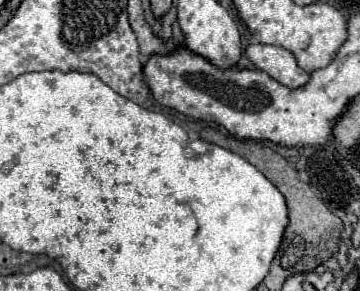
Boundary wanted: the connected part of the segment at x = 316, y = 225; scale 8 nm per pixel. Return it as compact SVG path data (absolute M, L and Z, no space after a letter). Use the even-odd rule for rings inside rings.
M204 128L200 132L200 138L208 140L208 142L214 142L214 144L222 144L226 148L230 148L232 152L240 154L242 158L246 158L250 164L254 164L286 198L286 204L288 204L288 226L286 226L286 232L284 236L294 236L294 234L300 234L306 242L306 248L304 248L304 256L300 258L300 262L296 262L292 266L294 274L302 274L302 272L308 272L308 270L314 270L318 264L322 264L324 260L332 258L336 252L338 252L338 244L340 244L340 232L342 232L342 220L330 212L330 208L314 196L314 192L300 182L298 178L298 172L296 168L284 160L278 152L274 152L270 146L266 146L264 142L254 142L254 140L236 140L236 138L230 138L230 136L224 136L218 128Z

